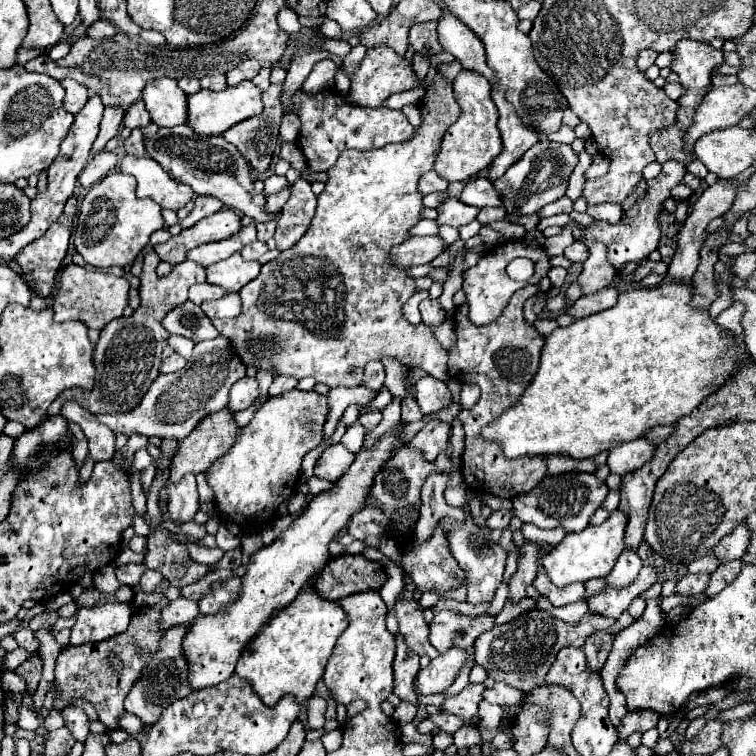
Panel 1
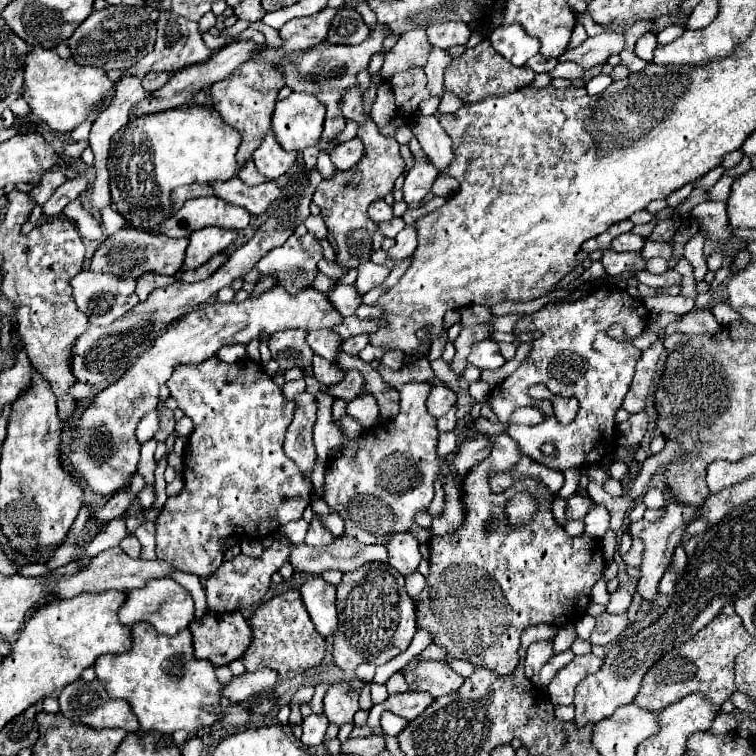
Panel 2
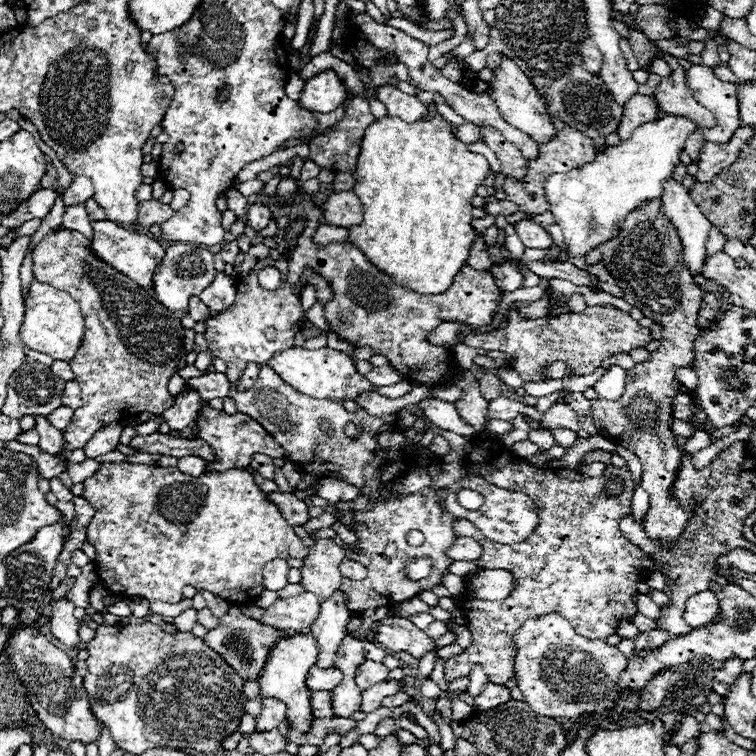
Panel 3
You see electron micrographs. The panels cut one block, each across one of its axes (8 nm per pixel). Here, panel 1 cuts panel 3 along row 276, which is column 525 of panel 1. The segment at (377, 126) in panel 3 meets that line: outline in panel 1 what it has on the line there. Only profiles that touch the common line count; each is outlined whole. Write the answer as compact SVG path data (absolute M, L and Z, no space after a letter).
M672 282L672 284L660 284L656 288L636 288L636 290L626 290L626 292L620 292L618 296L618 302L616 306L608 308L608 310L602 310L598 314L592 314L592 316L586 316L586 318L580 318L580 320L574 320L570 326L566 328L556 328L548 338L546 338L546 344L544 344L544 350L542 350L542 358L540 358L540 368L538 368L538 374L534 376L532 384L526 388L526 392L522 394L520 402L512 408L508 408L498 420L494 420L490 426L486 426L482 430L482 434L488 438L488 440L494 440L498 444L502 444L504 448L504 456L506 458L518 458L518 456L524 456L524 454L542 454L542 456L548 456L548 454L568 454L572 458L590 458L602 450L612 450L614 446L622 444L622 442L630 442L630 440L636 440L640 438L646 430L654 428L654 426L672 426L676 424L682 416L690 414L706 396L710 396L710 390L716 392L720 386L724 386L726 380L730 380L738 368L738 364L742 362L748 362L752 360L748 350L746 350L746 344L744 342L738 342L734 338L732 332L724 332L724 328L720 328L708 314L708 310L698 310L694 306L690 306L694 298L694 292L692 292L692 286L686 284L686 282Z

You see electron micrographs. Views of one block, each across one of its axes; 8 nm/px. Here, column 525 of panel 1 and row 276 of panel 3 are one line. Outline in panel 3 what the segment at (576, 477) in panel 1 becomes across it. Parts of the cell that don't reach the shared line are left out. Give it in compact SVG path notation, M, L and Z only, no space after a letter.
M506 260L504 264L500 266L492 266L490 268L490 274L496 278L496 284L504 290L504 292L512 292L512 290L518 290L522 286L522 274L512 266L510 260Z

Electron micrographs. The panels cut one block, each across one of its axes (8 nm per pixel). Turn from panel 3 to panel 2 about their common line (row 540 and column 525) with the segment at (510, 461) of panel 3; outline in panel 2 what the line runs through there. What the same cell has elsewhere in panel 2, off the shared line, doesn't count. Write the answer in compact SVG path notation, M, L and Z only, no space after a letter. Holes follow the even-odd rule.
M508 434L494 436L492 454L474 466L464 476L462 486L462 504L464 504L464 526L452 536L436 536L430 534L430 574L426 576L426 586L418 594L416 604L416 624L418 628L426 628L432 636L432 642L442 646L448 658L468 660L472 666L482 666L494 670L496 674L512 674L518 664L518 646L520 646L520 630L532 624L572 624L582 618L590 604L590 590L594 582L598 582L604 574L606 562L602 554L602 542L590 536L568 536L564 528L552 516L552 494L546 486L534 478L520 478L516 484L504 494L492 494L488 486L488 474L492 472L508 472L520 458L520 450L516 442ZM518 492L528 492L538 502L538 510L532 522L524 526L510 526L506 522L506 502L514 498ZM488 518L496 520L496 528L484 532L484 524Z

